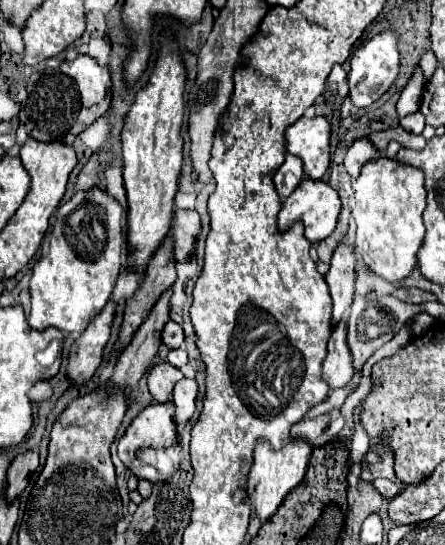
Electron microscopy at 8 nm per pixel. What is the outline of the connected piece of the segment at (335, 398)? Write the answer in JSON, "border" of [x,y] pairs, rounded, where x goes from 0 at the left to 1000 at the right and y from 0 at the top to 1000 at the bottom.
{"border":[[[811,683],[800,684],[778,712],[746,717],[730,736],[708,743],[692,754],[692,763],[697,767],[708,767],[717,761],[739,758],[746,752],[762,752],[780,728],[807,708],[811,688]]]}

